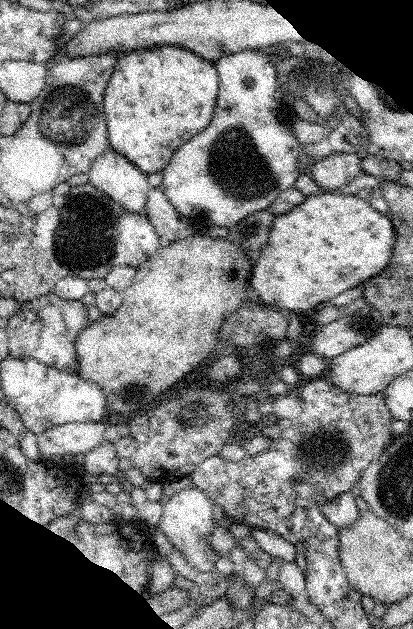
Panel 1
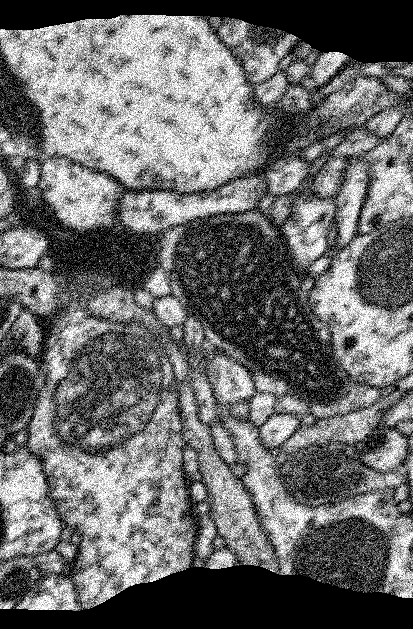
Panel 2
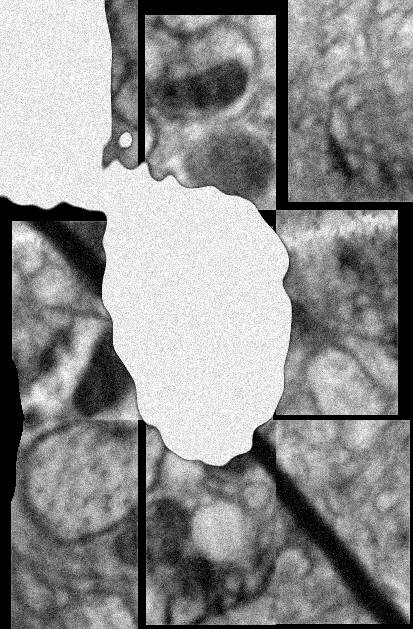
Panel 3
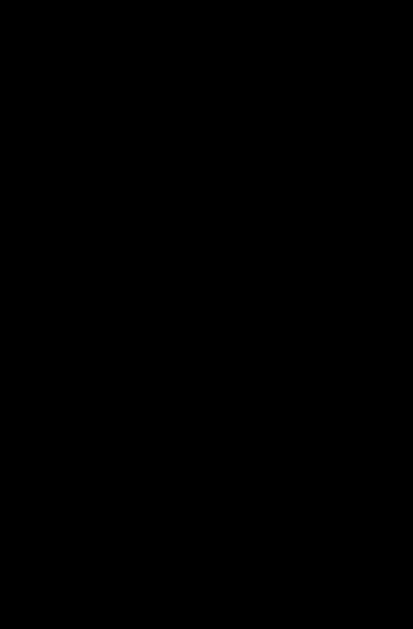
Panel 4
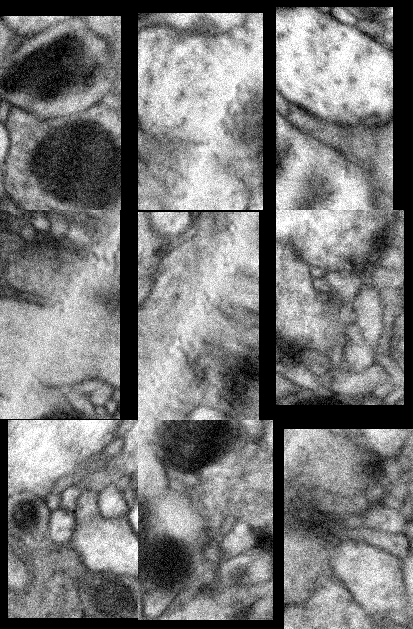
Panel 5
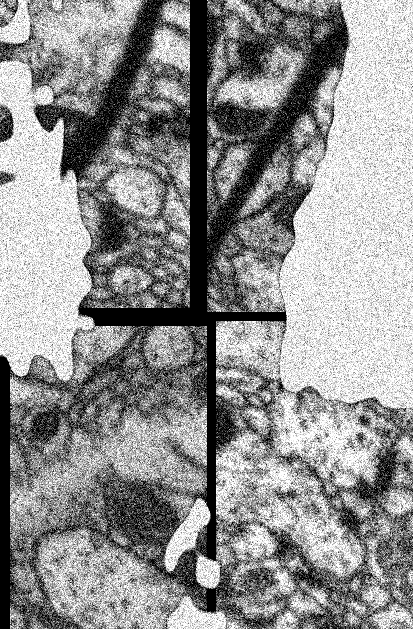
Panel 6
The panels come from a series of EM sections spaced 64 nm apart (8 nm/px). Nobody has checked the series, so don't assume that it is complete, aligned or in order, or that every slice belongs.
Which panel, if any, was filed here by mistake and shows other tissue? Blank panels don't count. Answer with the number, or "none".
2

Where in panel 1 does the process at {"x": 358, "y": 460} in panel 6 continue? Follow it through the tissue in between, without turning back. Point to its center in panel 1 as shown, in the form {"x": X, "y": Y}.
{"x": 44, "y": 329}

